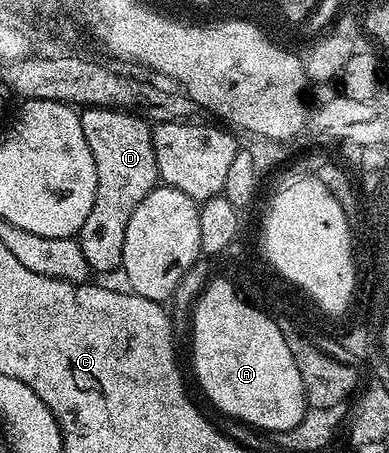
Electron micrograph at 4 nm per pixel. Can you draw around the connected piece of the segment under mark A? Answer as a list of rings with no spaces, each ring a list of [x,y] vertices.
[[[230,279],[215,280],[203,292],[195,308],[195,321],[191,324],[191,360],[195,363],[195,376],[203,392],[224,412],[243,424],[264,428],[278,434],[297,426],[309,405],[303,392],[303,379],[295,365],[293,354],[279,337],[277,326],[262,308],[248,302]]]

